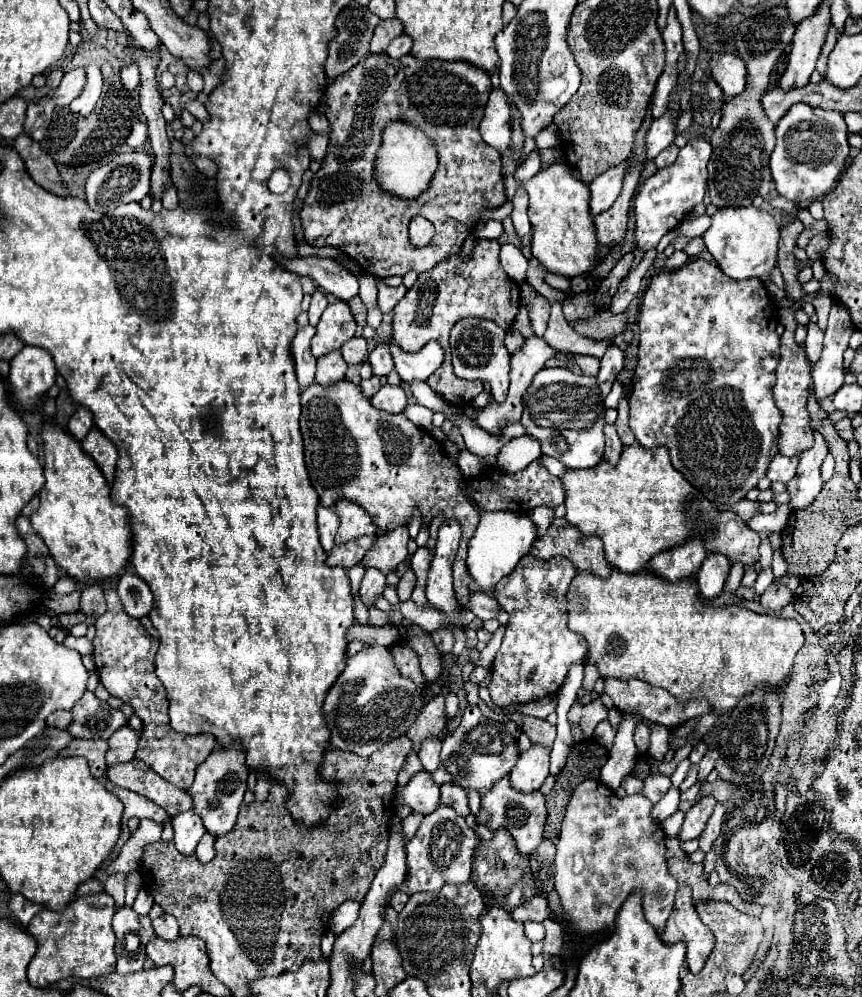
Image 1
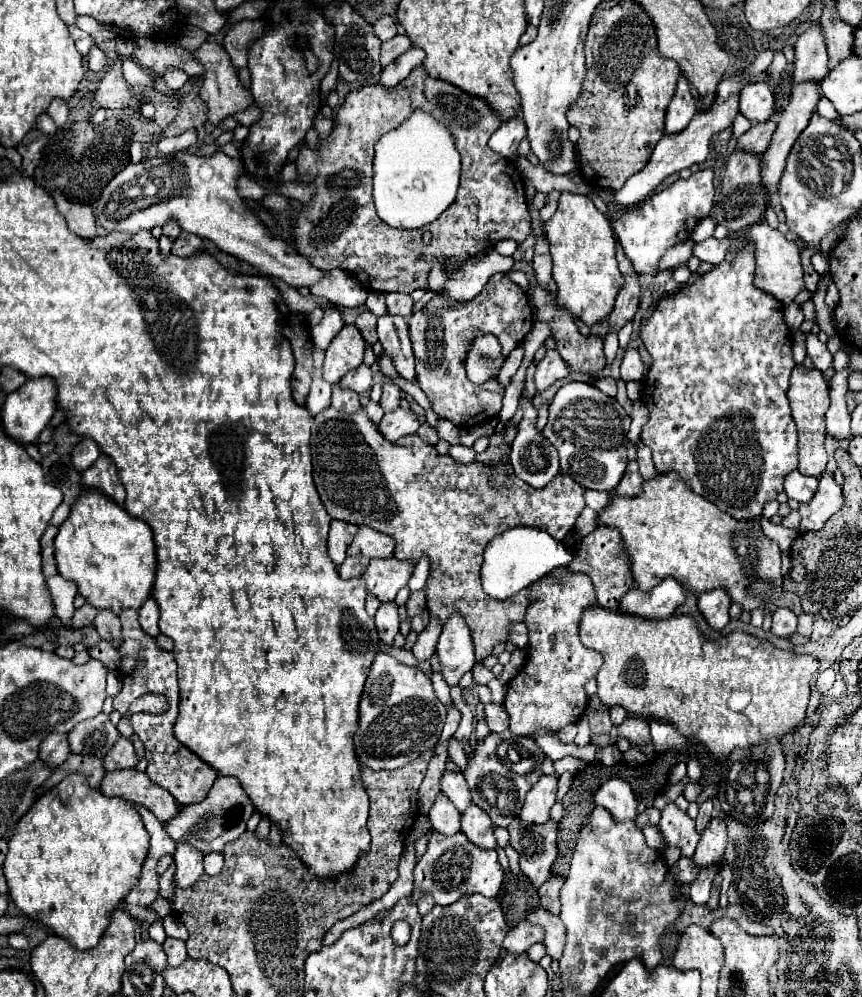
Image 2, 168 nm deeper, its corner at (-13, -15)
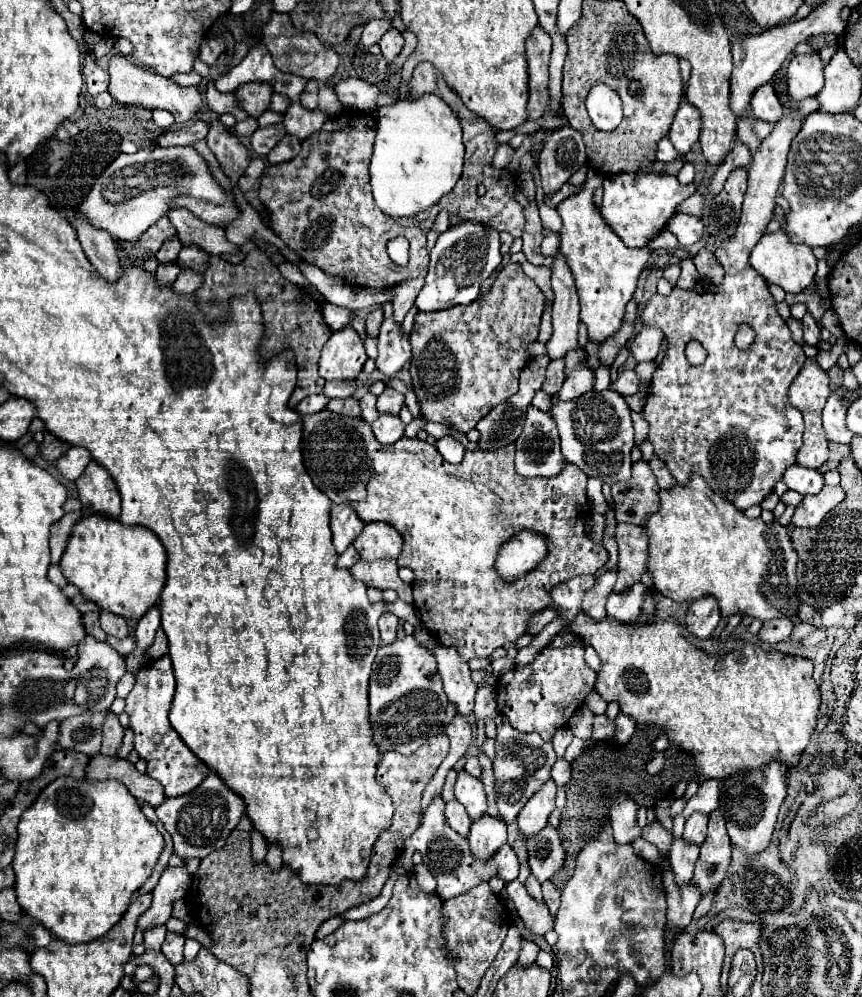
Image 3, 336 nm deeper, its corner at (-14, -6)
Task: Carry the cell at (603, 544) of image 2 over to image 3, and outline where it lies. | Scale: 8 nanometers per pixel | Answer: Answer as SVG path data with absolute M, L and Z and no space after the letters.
M619 523L617 525L617 545L619 545L619 577L613 593L621 593L631 585L639 583L645 575L647 561L647 535L641 525Z

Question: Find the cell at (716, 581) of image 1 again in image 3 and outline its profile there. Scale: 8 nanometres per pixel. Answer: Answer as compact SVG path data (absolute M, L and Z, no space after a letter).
M711 595L691 601L687 613L687 627L695 637L711 637L719 619L719 605L717 599L711 599Z

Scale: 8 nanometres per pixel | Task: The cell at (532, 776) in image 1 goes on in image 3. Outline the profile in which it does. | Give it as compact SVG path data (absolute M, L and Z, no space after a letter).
M549 779L529 801L527 805L519 811L517 815L517 825L519 831L527 837L537 833L539 829L543 829L547 825L547 817L549 813L555 809L555 781Z

